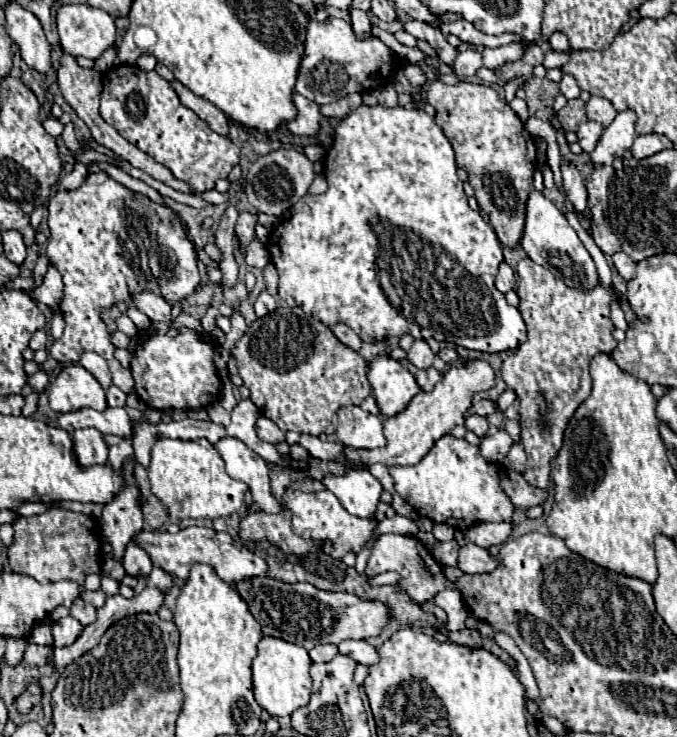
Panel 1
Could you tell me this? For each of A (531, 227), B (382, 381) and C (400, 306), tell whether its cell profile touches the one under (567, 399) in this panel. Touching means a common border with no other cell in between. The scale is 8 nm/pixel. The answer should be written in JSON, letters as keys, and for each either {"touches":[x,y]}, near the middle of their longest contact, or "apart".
{"A":{"touches":[559,278]},"B":"apart","C":{"touches":[526,329]}}

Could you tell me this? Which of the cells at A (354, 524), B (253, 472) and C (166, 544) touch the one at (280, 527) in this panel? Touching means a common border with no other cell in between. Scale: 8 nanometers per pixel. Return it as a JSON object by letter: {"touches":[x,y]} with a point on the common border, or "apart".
{"A":{"touches":[301,535]},"B":{"touches":[272,513]},"C":{"touches":[241,542]}}

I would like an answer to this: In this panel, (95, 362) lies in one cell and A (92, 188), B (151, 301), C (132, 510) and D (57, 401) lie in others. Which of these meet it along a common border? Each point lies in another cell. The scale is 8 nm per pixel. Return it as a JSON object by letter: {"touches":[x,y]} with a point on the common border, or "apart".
{"A":{"touches":[102,358]},"B":"apart","C":"apart","D":{"touches":[93,376]}}

